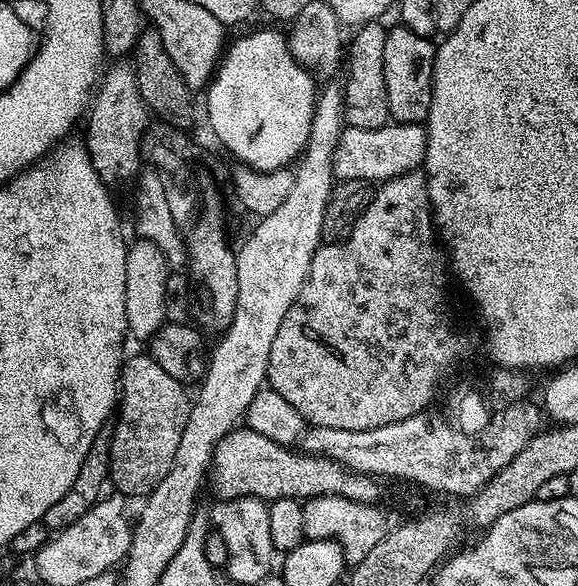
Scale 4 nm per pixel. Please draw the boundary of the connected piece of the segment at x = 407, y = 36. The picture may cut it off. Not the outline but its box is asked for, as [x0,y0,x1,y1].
[383,24,436,123]

